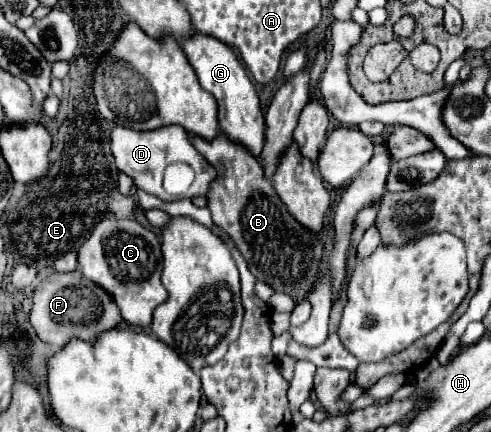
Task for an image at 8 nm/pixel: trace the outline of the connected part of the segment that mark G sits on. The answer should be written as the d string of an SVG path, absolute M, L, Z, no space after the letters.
M194 31L186 39L182 39L180 47L184 49L192 69L196 71L202 89L208 91L218 103L220 131L226 133L234 143L244 145L248 151L252 151L252 155L258 157L262 151L262 145L264 145L264 129L266 129L264 127L264 115L260 111L256 89L250 83L246 69L238 61L232 47L228 47L220 39L204 35L200 31Z

